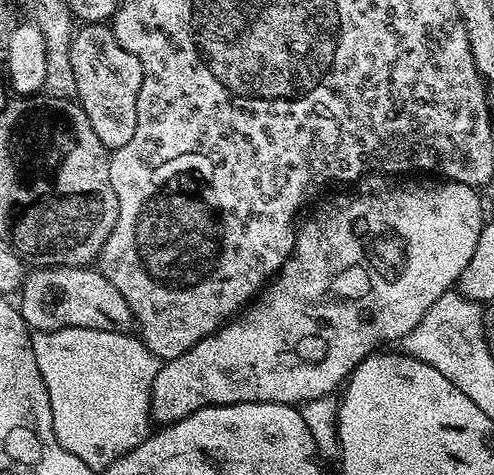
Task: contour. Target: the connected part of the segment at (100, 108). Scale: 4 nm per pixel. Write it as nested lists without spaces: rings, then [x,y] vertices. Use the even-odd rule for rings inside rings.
[[[84,24],[74,30],[69,47],[73,79],[77,79],[75,97],[89,119],[89,127],[108,151],[125,147],[137,127],[137,91],[141,91],[141,63],[117,43],[110,24]]]

